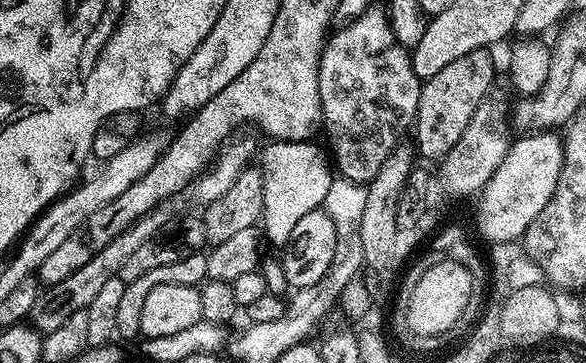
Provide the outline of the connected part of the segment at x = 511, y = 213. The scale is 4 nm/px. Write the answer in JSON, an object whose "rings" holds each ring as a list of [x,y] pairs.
{"rings":[[[528,132],[520,136],[517,142],[515,139],[509,145],[502,164],[498,164],[494,176],[490,176],[490,180],[478,194],[480,207],[476,210],[476,222],[480,225],[480,234],[485,238],[485,240],[483,239],[485,243],[516,242],[523,239],[526,228],[530,228],[530,224],[538,216],[538,212],[542,212],[542,208],[546,208],[560,179],[563,162],[564,144],[561,135],[556,132]]]}

